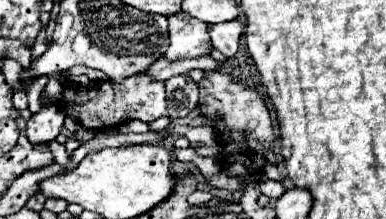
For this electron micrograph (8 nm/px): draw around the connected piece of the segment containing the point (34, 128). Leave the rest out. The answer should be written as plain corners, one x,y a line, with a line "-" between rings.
56,104
42,106
42,110
28,120
28,128
26,128
28,140
34,144
56,140
56,136
62,130
64,118
66,116
64,116
64,110
60,106
56,106

